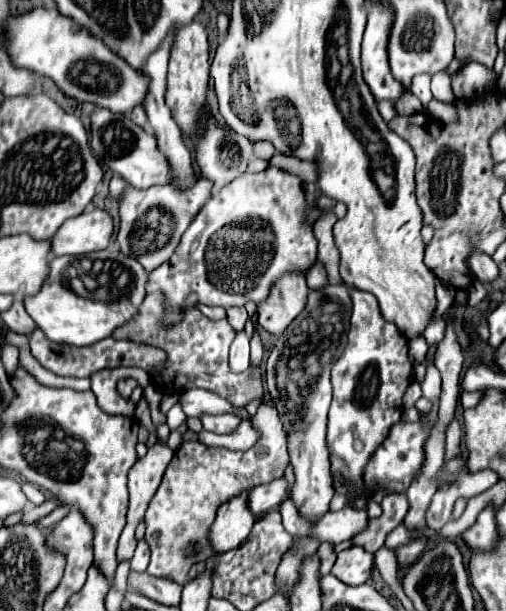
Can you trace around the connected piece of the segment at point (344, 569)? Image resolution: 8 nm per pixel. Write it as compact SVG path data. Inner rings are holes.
M349 547L337 555L331 573L347 585L363 585L369 577L371 565L373 565L373 555L369 555L361 547Z

